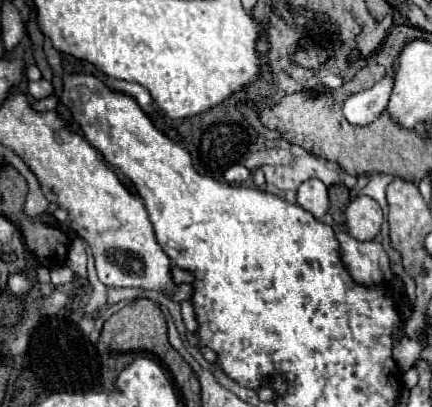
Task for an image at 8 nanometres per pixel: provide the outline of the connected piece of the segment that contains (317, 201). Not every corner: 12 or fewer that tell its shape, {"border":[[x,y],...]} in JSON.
{"border":[[309,179],[297,189],[297,205],[321,219],[329,209],[327,187]]}

